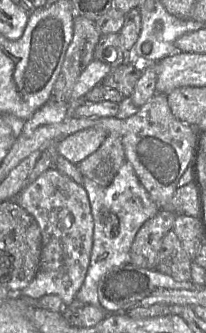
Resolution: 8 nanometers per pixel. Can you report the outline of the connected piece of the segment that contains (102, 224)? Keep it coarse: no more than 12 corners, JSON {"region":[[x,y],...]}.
{"region":[[132,164],[108,186],[86,177],[94,230],[76,299],[108,315],[98,284],[130,263],[137,232],[160,208]]}

